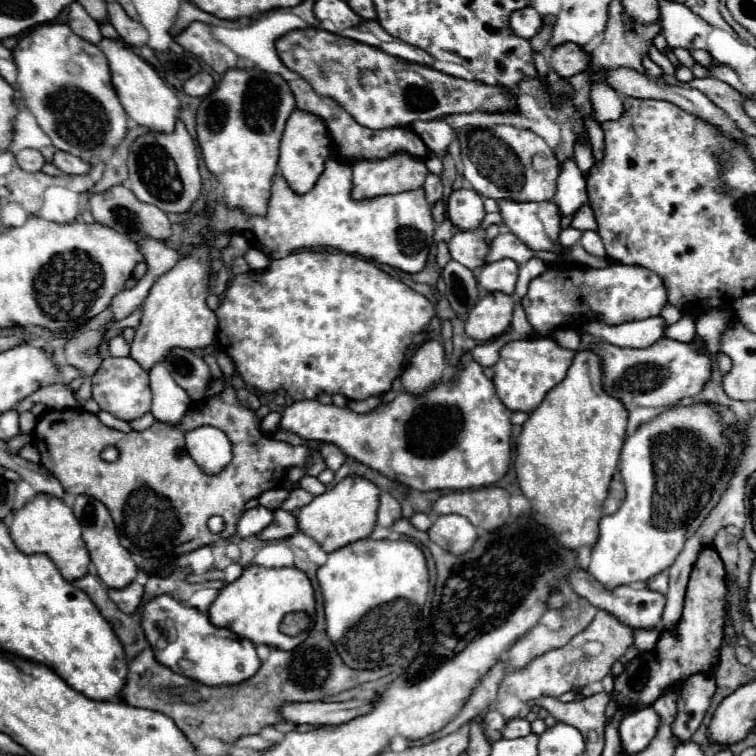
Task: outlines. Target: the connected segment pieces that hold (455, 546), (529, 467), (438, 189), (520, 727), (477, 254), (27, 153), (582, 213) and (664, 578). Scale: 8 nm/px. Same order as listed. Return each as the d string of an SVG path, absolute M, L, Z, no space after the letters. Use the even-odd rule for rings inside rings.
M459 514L437 516L433 526L429 528L429 538L439 544L443 550L459 556L473 548L477 536L477 528Z
M577 352L563 384L557 384L545 396L543 404L535 412L531 412L517 438L515 472L523 496L531 500L531 514L553 534L553 538L563 548L569 548L573 552L583 546L591 548L599 538L599 520L603 516L601 506L607 498L607 490L617 470L619 454L625 442L627 410L623 408L623 404L619 404L619 400L611 400L611 396L607 396L603 388L599 388L599 376L599 360L595 360L591 352Z
M429 174L425 184L423 184L423 190L425 190L425 196L427 196L427 202L433 206L437 200L443 198L443 186L441 186L441 180L435 176L435 174Z
M515 718L515 720L505 724L501 734L503 734L503 738L511 738L511 740L513 738L523 738L523 736L531 734L531 724L527 720L523 720L523 718Z
M457 232L449 242L451 258L471 270L481 268L485 264L487 252L489 252L489 246L485 242L475 240L471 232Z
M27 148L27 150L21 150L21 152L17 154L17 164L19 164L21 170L25 170L25 172L39 172L39 170L43 168L45 160L43 160L41 152Z
M581 206L571 222L573 228L589 228L589 230L597 230L597 222L595 222L595 216L593 216L593 210L589 206Z
M661 572L661 574L657 574L653 580L647 582L647 588L665 594L665 592L667 592L667 584L669 584L669 576L667 576L665 572Z

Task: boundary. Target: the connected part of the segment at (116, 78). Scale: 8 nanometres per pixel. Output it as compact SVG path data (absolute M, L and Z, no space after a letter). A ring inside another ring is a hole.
M103 38L99 48L105 52L105 56L109 60L111 82L113 82L115 92L117 92L125 112L129 114L129 118L133 118L139 126L145 126L153 132L163 132L163 134L173 132L175 124L179 120L179 114L181 114L181 102L179 102L177 94L173 92L173 88L167 86L167 82L155 72L155 68L149 62L145 62L141 56L137 56L131 50L131 46L123 44L121 40Z

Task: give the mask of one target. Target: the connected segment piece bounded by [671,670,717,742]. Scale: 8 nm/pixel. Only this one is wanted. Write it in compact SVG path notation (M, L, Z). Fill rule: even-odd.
M715 670L697 672L683 682L677 700L677 716L671 724L673 736L679 742L687 742L693 736L693 732L701 726L701 720L711 704L715 690L717 690Z

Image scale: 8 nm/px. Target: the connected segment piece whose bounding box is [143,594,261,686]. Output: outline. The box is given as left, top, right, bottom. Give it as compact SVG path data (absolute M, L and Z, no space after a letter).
M169 594L153 598L143 612L143 630L151 646L155 648L161 634L167 636L167 648L155 648L155 654L161 664L169 666L173 672L183 674L197 684L205 686L235 686L253 678L261 666L261 660L255 652L255 646L249 640L241 640L225 628L215 628L209 622L209 616L183 606Z

